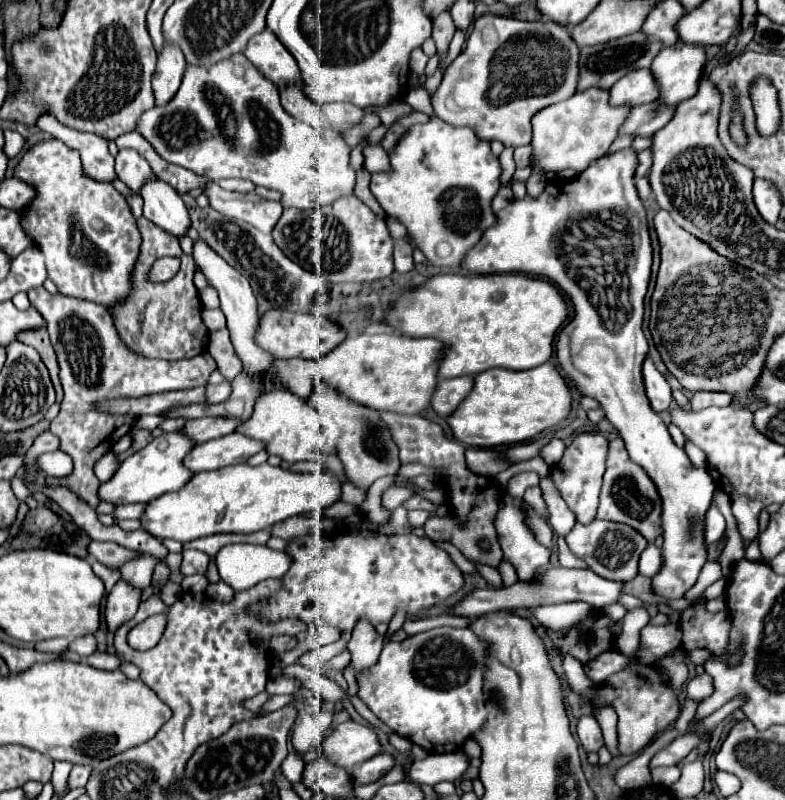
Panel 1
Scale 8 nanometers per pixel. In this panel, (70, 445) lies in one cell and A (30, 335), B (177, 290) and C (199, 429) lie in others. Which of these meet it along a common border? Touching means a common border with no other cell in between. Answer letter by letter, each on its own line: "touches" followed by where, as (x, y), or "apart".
A: touches (57, 362)
B: touches (138, 353)
C: apart

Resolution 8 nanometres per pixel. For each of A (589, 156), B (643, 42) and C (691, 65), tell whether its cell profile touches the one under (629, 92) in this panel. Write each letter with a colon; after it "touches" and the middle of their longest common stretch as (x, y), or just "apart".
A: touches (617, 104)
B: touches (628, 72)
C: touches (655, 82)

